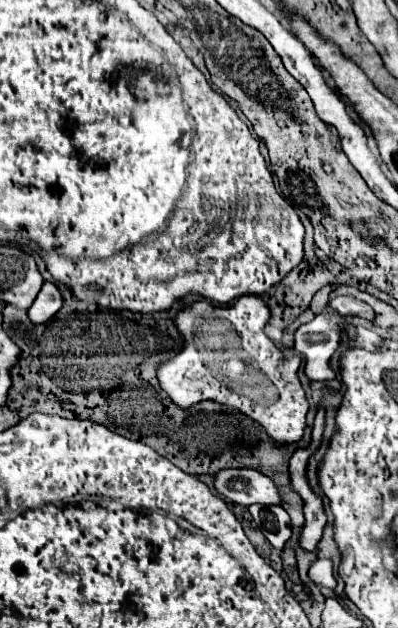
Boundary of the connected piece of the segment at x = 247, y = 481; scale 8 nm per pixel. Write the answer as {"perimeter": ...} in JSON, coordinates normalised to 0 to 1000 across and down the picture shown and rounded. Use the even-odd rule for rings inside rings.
{"perimeter":[[[558,747],[538,756],[538,779],[563,795],[598,804],[698,804],[693,772],[643,747]]]}

